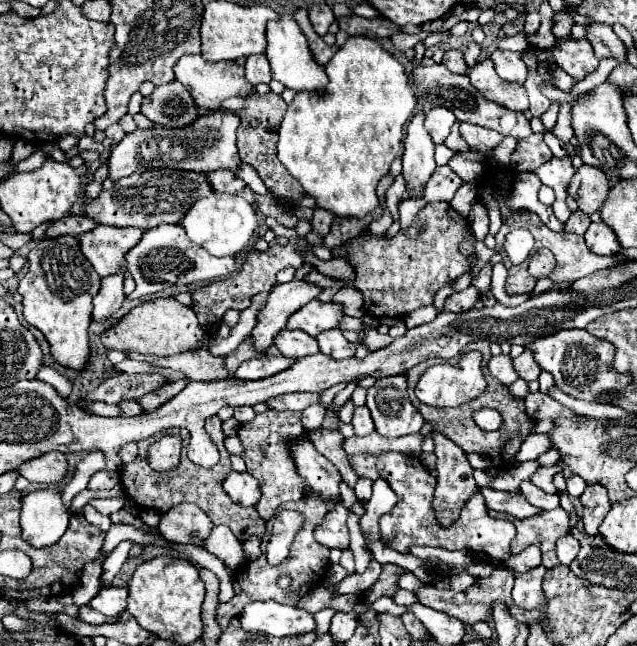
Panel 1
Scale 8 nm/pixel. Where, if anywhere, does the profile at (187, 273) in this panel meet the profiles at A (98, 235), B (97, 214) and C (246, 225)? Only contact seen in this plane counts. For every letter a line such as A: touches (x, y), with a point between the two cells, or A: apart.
A: touches (129, 249)
B: touches (160, 224)
C: touches (202, 246)

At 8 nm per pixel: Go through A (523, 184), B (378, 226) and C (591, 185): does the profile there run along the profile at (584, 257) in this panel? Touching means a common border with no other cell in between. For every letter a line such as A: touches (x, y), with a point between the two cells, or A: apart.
A: touches (542, 221)
B: apart
C: apart

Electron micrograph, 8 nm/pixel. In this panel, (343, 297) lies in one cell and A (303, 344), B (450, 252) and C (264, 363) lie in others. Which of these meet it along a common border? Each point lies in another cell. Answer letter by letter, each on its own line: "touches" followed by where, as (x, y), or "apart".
A: apart
B: touches (362, 297)
C: apart

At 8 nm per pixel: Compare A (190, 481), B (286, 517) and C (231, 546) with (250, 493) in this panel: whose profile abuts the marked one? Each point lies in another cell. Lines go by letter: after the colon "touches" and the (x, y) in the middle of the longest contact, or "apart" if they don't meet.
A: touches (230, 496)
B: apart
C: apart

